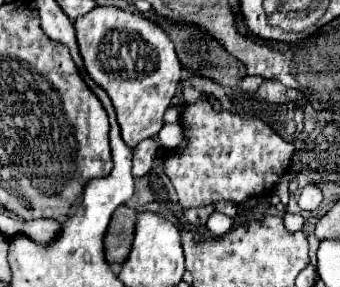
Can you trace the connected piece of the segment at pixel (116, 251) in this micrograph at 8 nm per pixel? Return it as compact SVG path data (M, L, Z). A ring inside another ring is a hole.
M128 206L116 208L104 236L104 256L108 264L122 264L132 248L136 230L136 212Z

